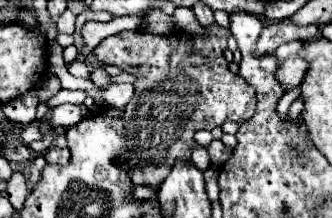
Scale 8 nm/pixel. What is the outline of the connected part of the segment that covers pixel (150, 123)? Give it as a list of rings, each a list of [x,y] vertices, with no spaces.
[[[218,25],[206,29],[208,39],[196,37],[190,33],[174,31],[168,37],[150,35],[146,31],[122,31],[120,35],[104,39],[96,49],[96,57],[102,63],[116,65],[120,69],[126,69],[130,65],[138,65],[140,71],[136,73],[140,79],[134,83],[136,95],[124,109],[114,109],[114,115],[124,117],[126,121],[126,161],[136,169],[130,177],[134,185],[160,185],[162,179],[168,175],[172,163],[176,159],[190,159],[190,149],[194,145],[194,133],[198,129],[214,129],[220,127],[224,121],[236,121],[244,123],[248,121],[256,111],[256,95],[252,87],[236,73],[228,69],[228,61],[224,57],[226,45],[226,31]]]

